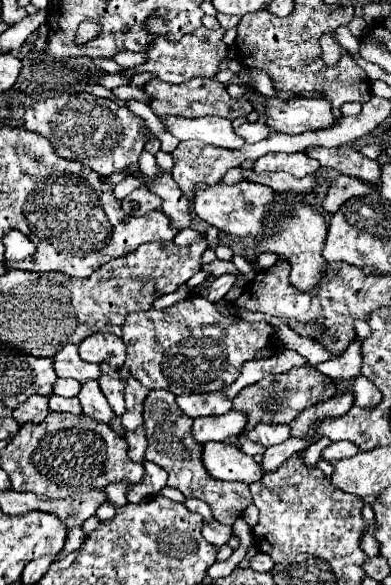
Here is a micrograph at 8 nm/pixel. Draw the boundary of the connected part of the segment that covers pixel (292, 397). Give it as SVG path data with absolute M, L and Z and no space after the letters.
M303 365L303 367L293 367L287 373L279 375L269 375L253 385L247 385L239 391L239 395L233 399L233 409L241 411L247 415L247 425L245 431L253 429L253 425L259 423L285 423L289 425L303 409L317 405L321 401L327 401L335 395L335 385L325 381L325 375L321 375L315 367Z

